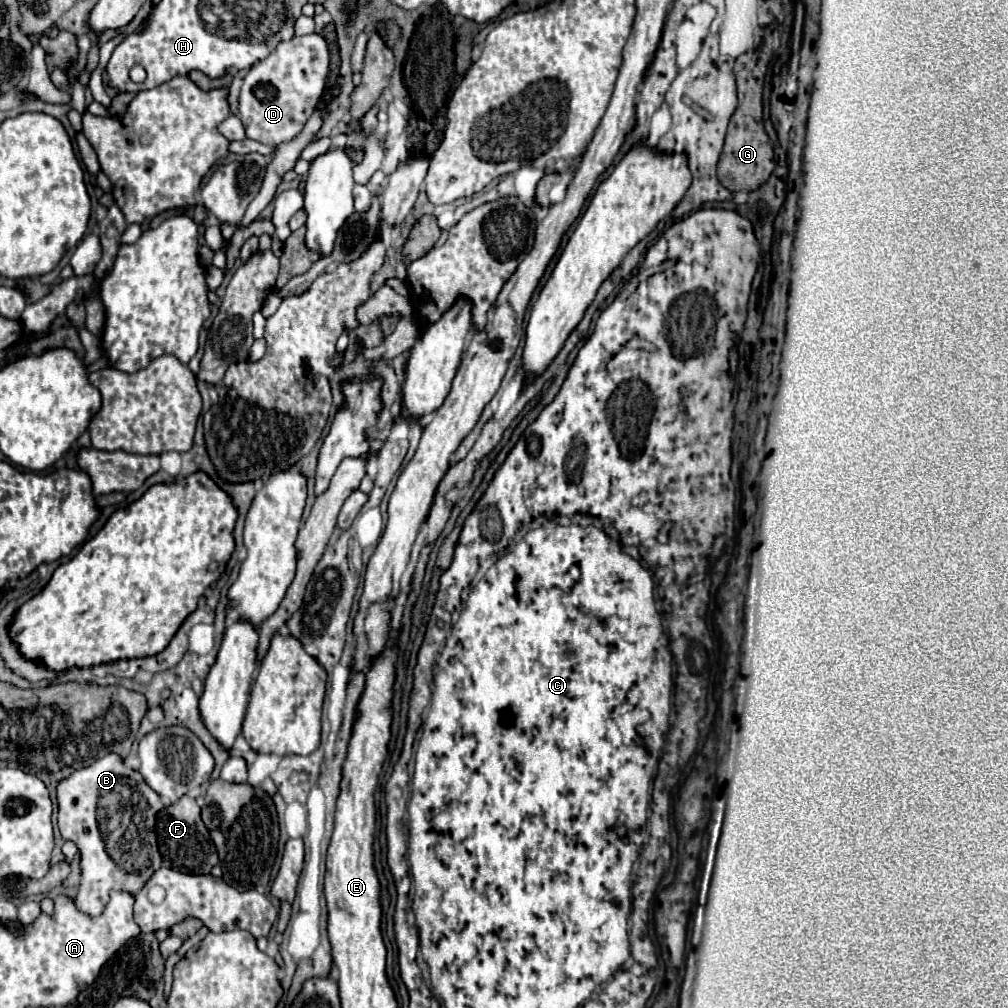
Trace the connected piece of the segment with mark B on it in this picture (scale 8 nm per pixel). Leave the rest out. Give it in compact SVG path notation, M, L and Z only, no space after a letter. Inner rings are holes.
M105 755L105 757L101 757L101 759L95 759L95 761L93 761L93 763L89 765L89 767L83 767L83 769L77 769L77 771L75 771L73 775L69 775L67 779L63 779L63 781L61 781L61 783L57 785L57 801L59 801L59 815L57 815L57 825L59 825L59 831L61 831L61 837L63 837L65 841L73 841L73 843L77 845L77 849L79 849L79 855L81 855L81 859L79 859L79 871L81 871L81 881L79 881L79 891L77 891L77 895L75 895L75 903L79 905L79 909L81 909L81 911L85 911L87 915L93 915L93 917L97 917L97 915L101 915L101 911L103 911L103 909L105 909L105 905L109 903L109 893L111 893L111 891L127 891L127 893L131 893L131 895L135 897L135 895L137 895L137 891L141 891L141 887L143 887L143 885L145 885L145 883L147 883L147 881L151 879L151 875L153 875L153 873L155 873L155 871L157 871L157 869L161 867L161 863L163 863L163 859L161 859L161 853L159 853L159 847L157 847L157 833L155 833L155 819L157 819L157 815L159 815L159 813L161 813L161 811L163 811L163 809L167 807L167 805L165 805L165 803L161 801L161 797L159 797L159 795L157 795L157 793L155 793L155 791L153 791L153 789L151 789L151 787L149 787L149 785L145 783L145 779L143 779L143 775L139 775L137 771L133 771L133 769L129 769L129 767L125 765L125 761L123 761L123 757L119 757L119 755ZM145 803L147 803L147 813L143 813L143 809L141 809L141 807L143 807ZM109 811L115 811L115 813L111 813L113 817L115 817L115 815L119 815L119 817L123 817L123 823L121 823L121 825L123 825L123 829L121 829L121 831L113 831L113 833L101 833L101 827L99 827L99 825L105 825L105 823L107 823L107 819L105 819L105 817L109 815Z

